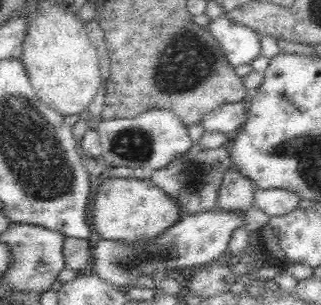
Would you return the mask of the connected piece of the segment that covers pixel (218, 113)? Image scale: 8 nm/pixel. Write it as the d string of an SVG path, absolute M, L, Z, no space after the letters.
M247 100L224 103L206 113L201 124L205 126L206 132L231 133L247 121L248 108Z

